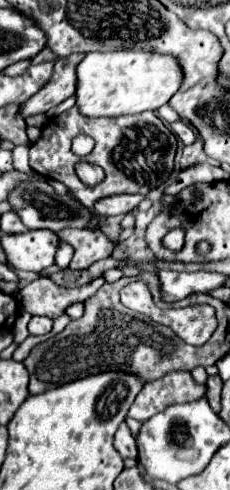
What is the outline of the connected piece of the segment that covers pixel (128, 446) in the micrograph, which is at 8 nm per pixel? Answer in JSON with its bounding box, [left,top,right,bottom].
[115,422,137,458]

